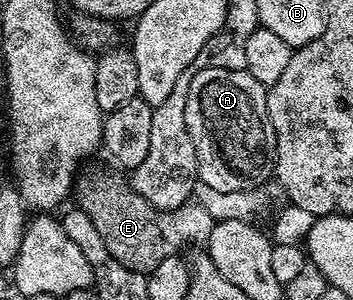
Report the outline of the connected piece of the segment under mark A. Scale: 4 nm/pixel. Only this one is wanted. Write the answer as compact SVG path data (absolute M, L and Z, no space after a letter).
M220 63L209 64L207 69L198 69L194 75L194 80L196 80L196 85L202 85L202 93L200 93L200 97L202 97L202 103L204 103L204 111L208 111L208 115L210 115L214 127L216 127L218 133L220 133L220 139L222 139L222 145L224 145L224 153L226 153L226 165L224 165L224 167L234 167L236 171L240 171L240 173L244 173L244 175L256 177L256 179L244 179L244 181L232 179L232 181L228 181L228 183L220 183L218 187L224 187L224 193L226 193L226 187L236 187L236 191L242 191L243 189L254 189L263 186L265 182L262 180L262 175L267 175L268 177L271 176L275 164L276 152L276 136L274 135L274 127L272 126L268 115L268 90L266 86L262 83L258 83L258 79L254 79L254 75L250 75L247 69L225 69L223 64Z

